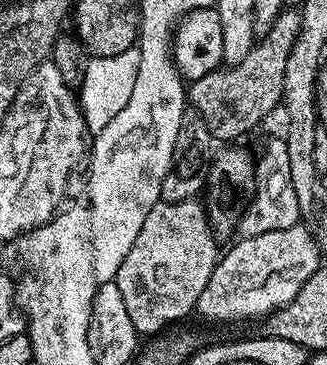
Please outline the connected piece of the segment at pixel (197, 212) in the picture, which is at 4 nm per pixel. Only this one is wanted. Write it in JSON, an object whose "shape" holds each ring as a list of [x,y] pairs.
{"shape":[[[188,199],[174,203],[159,202],[153,206],[151,213],[147,213],[147,221],[143,221],[143,229],[139,229],[139,237],[135,237],[135,245],[131,245],[127,257],[123,257],[123,265],[119,265],[115,282],[119,293],[123,293],[123,301],[131,313],[131,325],[135,325],[138,336],[153,335],[179,322],[184,315],[192,316],[199,293],[203,293],[207,281],[211,281],[211,273],[219,258],[219,239],[209,222],[208,210],[199,204],[197,199]]]}

